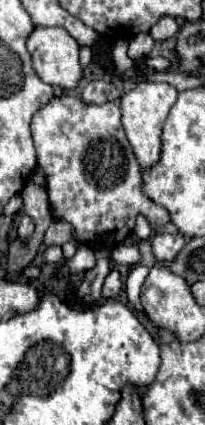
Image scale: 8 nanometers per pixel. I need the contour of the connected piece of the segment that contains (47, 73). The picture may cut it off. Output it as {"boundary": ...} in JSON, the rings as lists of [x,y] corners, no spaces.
{"boundary":[[[35,27],[27,39],[35,73],[49,85],[73,89],[83,69],[79,65],[79,45],[63,27]]]}

